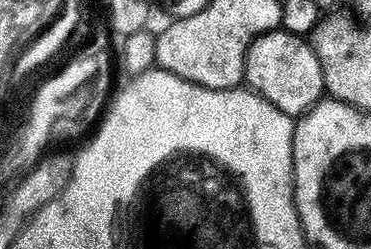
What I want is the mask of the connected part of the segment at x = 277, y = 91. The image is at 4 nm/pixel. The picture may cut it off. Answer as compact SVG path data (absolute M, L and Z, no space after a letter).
M281 30L257 37L247 52L245 83L259 96L264 97L276 110L291 118L301 118L310 109L318 105L318 101L326 96L324 70L320 70L320 58L316 58L313 47L303 37L294 36Z

